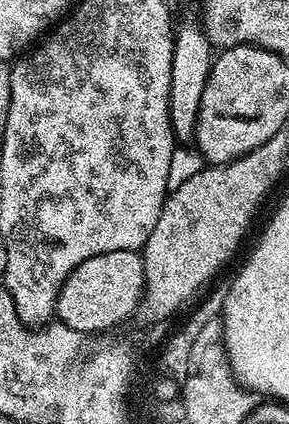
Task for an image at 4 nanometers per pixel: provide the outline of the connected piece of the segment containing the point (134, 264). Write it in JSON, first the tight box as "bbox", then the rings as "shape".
{"bbox":[55,249,143,335],"shape":[[[135,249],[106,251],[102,255],[94,255],[86,259],[86,263],[79,265],[68,276],[56,300],[55,316],[59,324],[82,335],[104,333],[135,314],[143,293],[143,256]]]}

